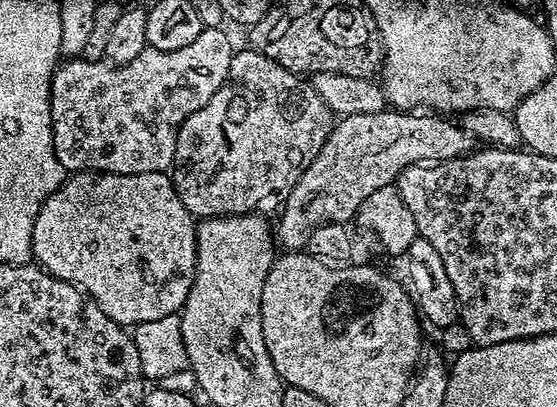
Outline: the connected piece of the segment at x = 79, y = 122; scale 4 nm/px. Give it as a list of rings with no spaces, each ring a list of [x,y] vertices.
[[[223,27],[205,28],[190,46],[182,46],[182,50],[163,52],[147,47],[138,58],[115,66],[104,60],[65,59],[52,73],[54,154],[65,173],[167,173],[172,167],[181,122],[190,118],[194,110],[202,110],[228,78],[234,45],[224,31]]]

